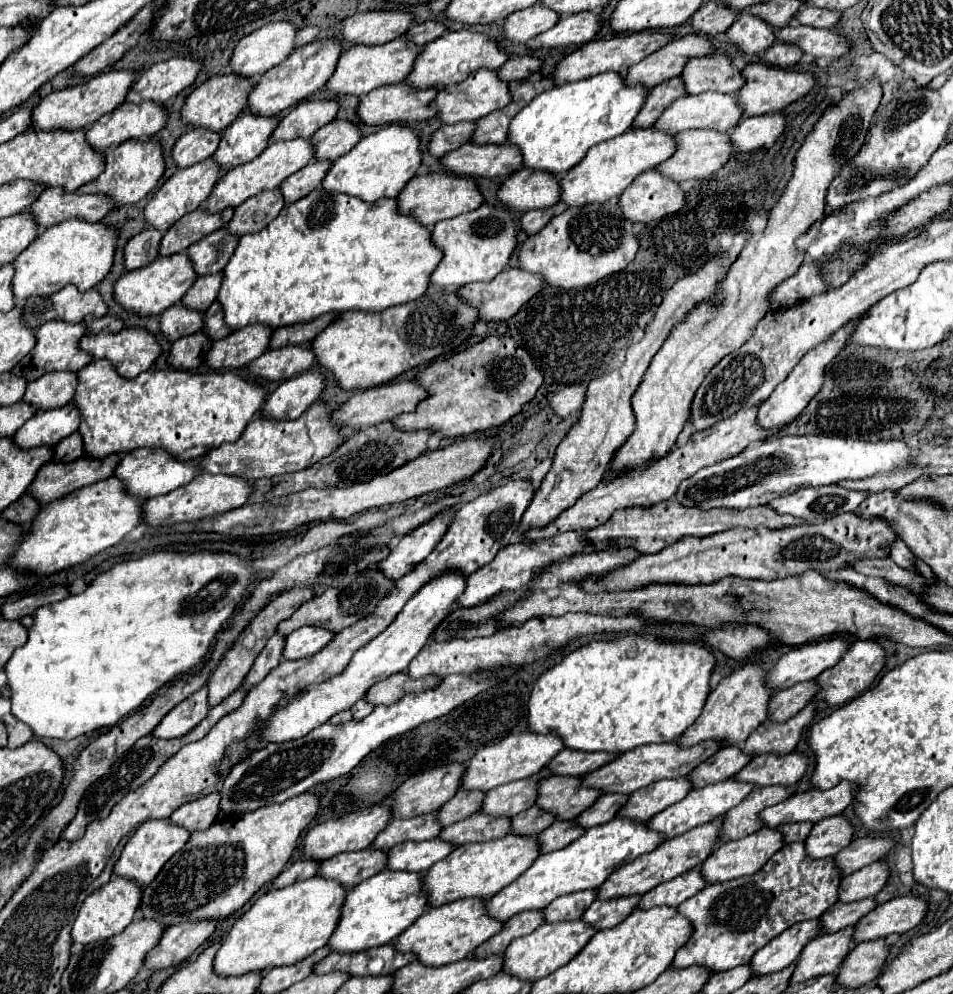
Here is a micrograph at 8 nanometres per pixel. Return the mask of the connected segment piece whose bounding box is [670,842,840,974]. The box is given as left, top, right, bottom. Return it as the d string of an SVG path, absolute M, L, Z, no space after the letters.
M804 842L788 844L756 874L710 884L678 908L678 912L692 924L692 938L688 944L678 948L670 968L682 970L700 966L716 974L746 964L758 948L768 944L786 928L802 920L820 918L822 912L836 902L838 884L840 876L834 872L832 858L810 860L804 854Z

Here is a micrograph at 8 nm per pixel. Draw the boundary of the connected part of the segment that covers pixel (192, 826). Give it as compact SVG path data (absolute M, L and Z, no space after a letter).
M212 792L200 800L182 804L178 810L174 810L170 822L186 828L188 832L196 832L210 828L216 816L218 816L218 792Z

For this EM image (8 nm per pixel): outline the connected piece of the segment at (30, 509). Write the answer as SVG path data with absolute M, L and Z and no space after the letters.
M24 494L20 500L10 504L2 512L2 518L12 524L28 524L38 514L38 510L40 510L40 504L36 500L32 500L32 496Z

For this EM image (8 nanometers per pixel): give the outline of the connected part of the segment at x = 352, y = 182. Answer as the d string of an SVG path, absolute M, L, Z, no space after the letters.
M386 126L378 132L364 136L348 154L332 162L328 174L322 180L322 188L326 192L358 196L366 202L376 202L380 198L396 198L398 190L402 190L418 170L420 160L422 152L416 132L406 126Z

